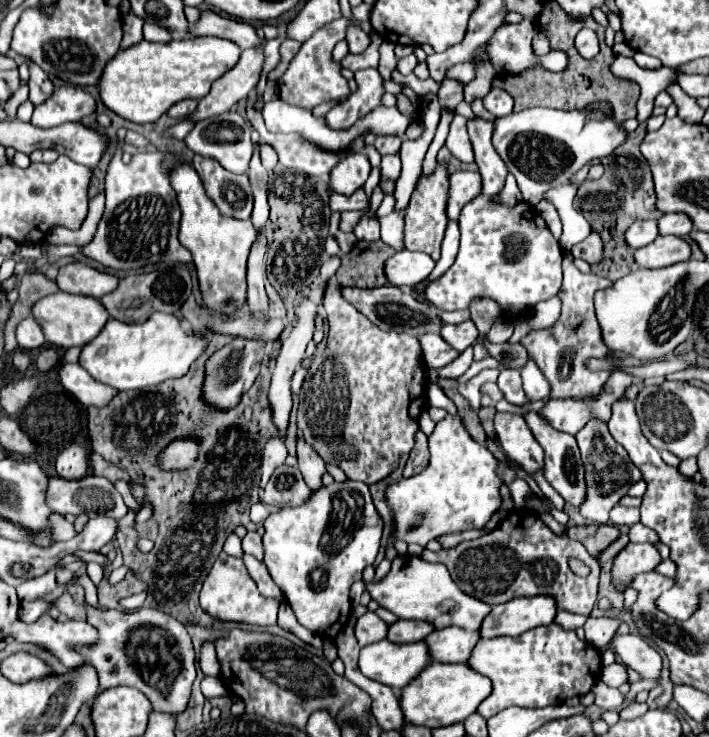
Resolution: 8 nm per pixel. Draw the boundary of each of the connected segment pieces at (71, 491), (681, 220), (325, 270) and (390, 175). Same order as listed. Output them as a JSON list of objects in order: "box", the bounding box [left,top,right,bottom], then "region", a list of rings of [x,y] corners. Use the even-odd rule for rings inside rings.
[{"box":[48,475,128,519],"region":[[[86,475],[82,479],[74,479],[74,481],[68,481],[62,477],[52,477],[50,487],[48,487],[48,505],[52,505],[52,509],[56,509],[62,515],[86,513],[90,517],[106,515],[106,517],[120,519],[128,513],[128,505],[124,503],[122,495],[116,491],[114,483],[110,483],[104,477],[96,477],[96,475]]]},{"box":[658,213,692,237],"region":[[[666,213],[658,219],[660,235],[678,235],[688,237],[692,231],[692,219],[686,213]]]},{"box":[320,256,341,289],"region":[[[339,256],[328,257],[323,261],[320,267],[320,286],[322,289],[324,289],[326,283],[335,276],[340,264],[341,261]]]},{"box":[382,155,400,179],"region":[[[384,155],[382,157],[382,179],[398,179],[400,177],[400,155]]]}]

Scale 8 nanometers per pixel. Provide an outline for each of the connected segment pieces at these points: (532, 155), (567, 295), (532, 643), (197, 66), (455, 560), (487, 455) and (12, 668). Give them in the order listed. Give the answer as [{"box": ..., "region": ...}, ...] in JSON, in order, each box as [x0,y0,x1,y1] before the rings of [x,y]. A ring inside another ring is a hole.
[{"box":[492,105,626,207],"region":[[[606,105],[582,111],[536,107],[510,113],[494,121],[492,143],[504,159],[508,171],[516,177],[528,205],[536,207],[548,189],[566,183],[574,173],[588,165],[588,161],[608,157],[608,153],[612,153],[616,145],[624,141],[626,131],[618,129],[606,109]]]},{"box":[520,253,612,397],"region":[[[566,253],[562,261],[562,273],[564,283],[558,291],[558,297],[562,301],[562,313],[560,319],[546,329],[534,329],[526,337],[520,339],[522,345],[526,345],[530,359],[540,367],[540,371],[548,377],[552,385],[552,397],[586,397],[590,393],[598,393],[600,387],[606,383],[606,379],[612,375],[612,371],[590,371],[586,367],[588,359],[608,359],[610,349],[606,347],[602,339],[602,329],[598,325],[596,313],[594,313],[594,293],[600,289],[608,289],[612,285],[610,279],[598,277],[594,273],[584,275],[580,273],[574,263],[572,255]]]},{"box":[468,623,602,719],"region":[[[558,623],[532,629],[520,637],[494,637],[480,639],[472,657],[468,659],[472,669],[492,679],[492,695],[480,703],[478,713],[486,719],[496,713],[516,705],[516,707],[548,707],[564,703],[568,697],[584,695],[596,685],[594,673],[598,667],[598,677],[602,669],[600,651],[586,641],[578,641],[574,631],[564,629]]]},{"box":[100,37,242,123],"region":[[[188,37],[168,43],[142,41],[118,51],[106,65],[100,79],[102,103],[134,123],[156,121],[178,101],[206,97],[212,83],[238,63],[240,53],[242,49],[236,43],[220,37]]]},{"box":[422,511,600,615],"region":[[[516,511],[514,515],[510,515],[508,519],[504,519],[500,523],[500,527],[496,527],[490,535],[480,537],[476,541],[462,541],[456,547],[450,549],[440,549],[438,553],[424,549],[422,559],[424,561],[432,561],[432,563],[444,563],[452,575],[452,579],[456,581],[456,585],[472,595],[472,597],[480,597],[480,601],[488,601],[490,605],[500,605],[510,601],[512,597],[532,597],[532,595],[552,595],[558,601],[558,609],[570,611],[570,613],[582,613],[582,615],[590,615],[592,607],[596,603],[596,593],[598,593],[598,575],[600,575],[600,565],[598,561],[586,551],[586,547],[566,535],[558,537],[554,535],[540,519],[538,515],[528,515],[526,511]],[[568,557],[578,557],[582,559],[588,567],[590,567],[590,575],[588,577],[576,577],[570,567],[568,567]]]},{"box":[386,415,502,547],"region":[[[448,415],[436,423],[428,437],[428,449],[428,467],[420,475],[392,483],[386,491],[396,537],[406,543],[418,543],[420,547],[426,547],[438,535],[482,529],[502,507],[502,479],[494,473],[498,459],[468,435],[458,415]]]},{"box":[2,651,56,683],"region":[[[18,651],[2,661],[2,675],[12,683],[26,683],[32,679],[44,679],[56,675],[56,671],[50,665],[46,665],[42,659]]]}]

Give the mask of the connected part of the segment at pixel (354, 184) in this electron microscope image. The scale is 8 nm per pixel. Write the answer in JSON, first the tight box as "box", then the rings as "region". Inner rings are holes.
{"box":[330,153,372,195],"region":[[[354,153],[344,157],[336,169],[330,173],[330,189],[334,189],[340,195],[352,195],[356,189],[360,189],[368,175],[372,171],[372,165],[368,161],[368,155]]]}

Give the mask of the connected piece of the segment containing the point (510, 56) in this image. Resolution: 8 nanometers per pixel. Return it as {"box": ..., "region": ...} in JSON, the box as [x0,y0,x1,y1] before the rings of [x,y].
{"box":[488,19,568,75],"region":[[[522,19],[520,23],[500,25],[494,37],[488,41],[490,63],[498,75],[522,73],[532,67],[546,71],[564,71],[568,65],[568,55],[556,51],[556,57],[536,55],[532,49],[532,39],[536,33],[536,19]]]}

